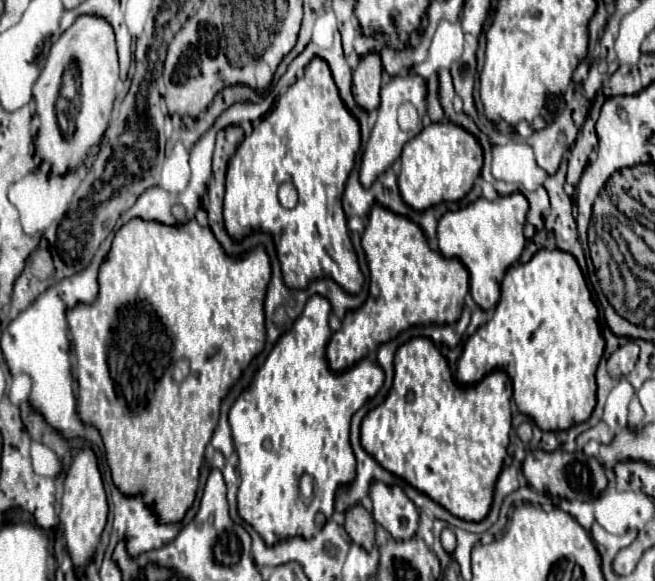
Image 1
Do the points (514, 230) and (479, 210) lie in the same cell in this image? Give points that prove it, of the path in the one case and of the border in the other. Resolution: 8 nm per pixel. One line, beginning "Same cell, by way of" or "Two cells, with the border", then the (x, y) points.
Same cell, by way of (495, 228)

